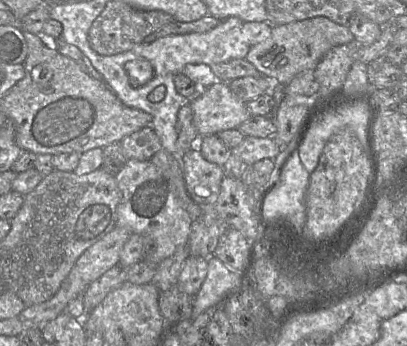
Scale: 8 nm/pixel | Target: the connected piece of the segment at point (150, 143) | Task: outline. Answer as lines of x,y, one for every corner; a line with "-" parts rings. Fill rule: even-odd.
151,125
126,136
120,143
127,160
150,160
155,153
162,149
161,140

